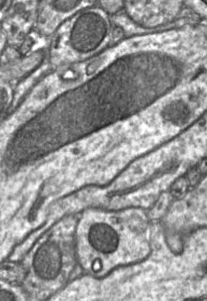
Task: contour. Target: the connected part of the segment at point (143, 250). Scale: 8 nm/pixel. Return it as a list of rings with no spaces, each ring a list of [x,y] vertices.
[[[88,208],[79,215],[76,228],[76,258],[85,273],[96,278],[107,276],[117,267],[135,264],[151,253],[150,226],[152,221],[142,208],[106,211]]]

